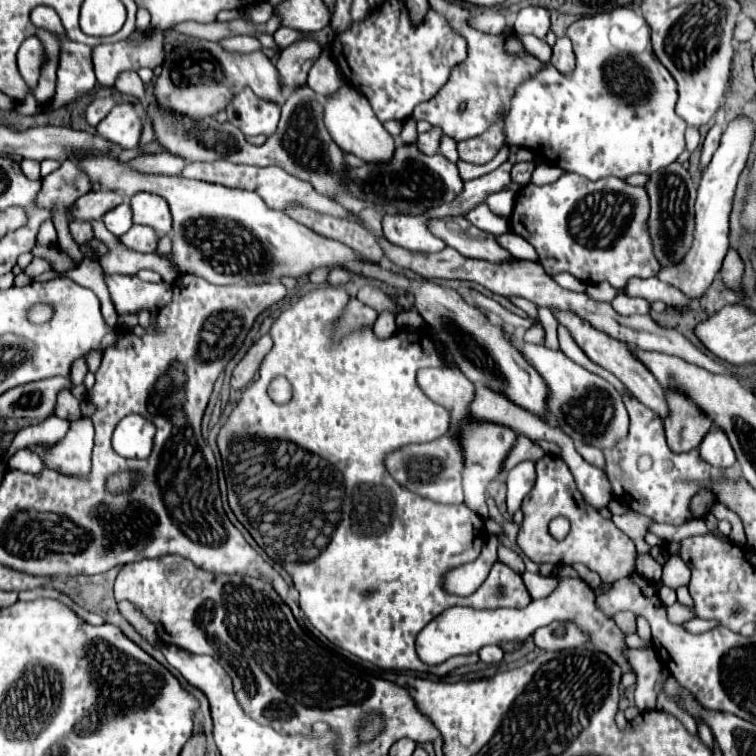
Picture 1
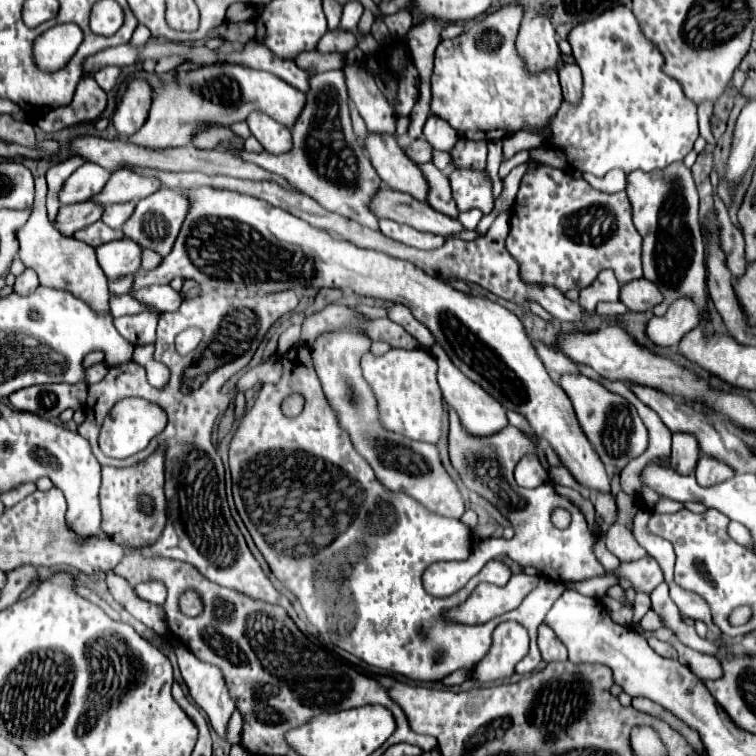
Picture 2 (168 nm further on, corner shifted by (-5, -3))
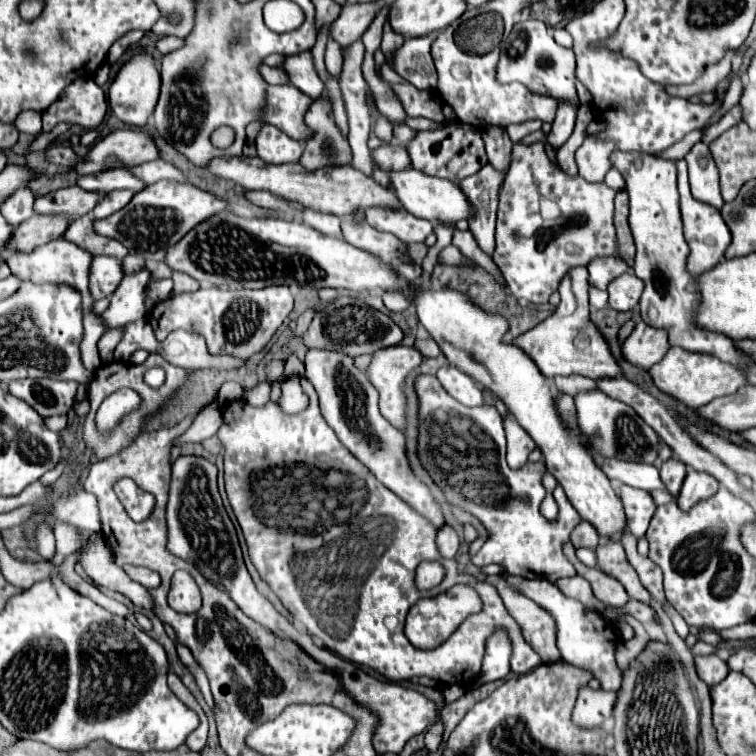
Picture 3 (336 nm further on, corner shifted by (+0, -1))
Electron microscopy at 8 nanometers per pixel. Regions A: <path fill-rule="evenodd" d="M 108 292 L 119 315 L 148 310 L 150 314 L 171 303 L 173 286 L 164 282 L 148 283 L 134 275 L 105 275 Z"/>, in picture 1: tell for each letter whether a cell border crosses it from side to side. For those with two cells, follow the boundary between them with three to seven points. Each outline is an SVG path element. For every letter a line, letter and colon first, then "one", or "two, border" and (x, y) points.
A: one

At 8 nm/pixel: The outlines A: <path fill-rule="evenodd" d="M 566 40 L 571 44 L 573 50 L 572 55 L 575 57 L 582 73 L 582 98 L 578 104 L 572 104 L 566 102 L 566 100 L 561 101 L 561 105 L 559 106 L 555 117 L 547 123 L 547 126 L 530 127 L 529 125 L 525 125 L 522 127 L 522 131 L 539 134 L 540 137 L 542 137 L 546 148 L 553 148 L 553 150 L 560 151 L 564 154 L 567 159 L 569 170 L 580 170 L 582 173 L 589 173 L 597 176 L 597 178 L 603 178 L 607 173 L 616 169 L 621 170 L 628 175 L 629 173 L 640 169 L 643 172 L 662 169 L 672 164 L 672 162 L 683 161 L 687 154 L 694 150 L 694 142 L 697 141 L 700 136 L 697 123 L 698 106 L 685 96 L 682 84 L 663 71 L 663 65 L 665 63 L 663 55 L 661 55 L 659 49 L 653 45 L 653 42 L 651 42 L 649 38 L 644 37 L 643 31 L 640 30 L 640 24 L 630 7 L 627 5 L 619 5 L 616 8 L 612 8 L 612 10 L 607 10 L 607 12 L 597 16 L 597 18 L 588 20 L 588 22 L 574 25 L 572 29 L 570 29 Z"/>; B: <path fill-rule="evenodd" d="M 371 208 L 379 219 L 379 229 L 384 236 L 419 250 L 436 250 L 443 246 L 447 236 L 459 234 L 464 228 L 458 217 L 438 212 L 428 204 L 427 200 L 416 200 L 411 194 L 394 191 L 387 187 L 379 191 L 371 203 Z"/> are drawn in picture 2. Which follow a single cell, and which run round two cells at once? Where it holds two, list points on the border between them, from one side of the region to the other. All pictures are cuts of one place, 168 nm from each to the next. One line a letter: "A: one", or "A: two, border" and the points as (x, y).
A: one
B: two, border (379, 219), (381, 217), (393, 219), (410, 225), (419, 231), (442, 235), (445, 238)

